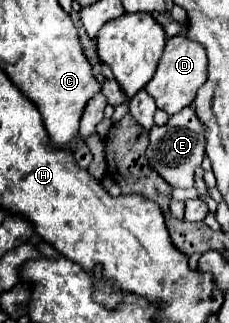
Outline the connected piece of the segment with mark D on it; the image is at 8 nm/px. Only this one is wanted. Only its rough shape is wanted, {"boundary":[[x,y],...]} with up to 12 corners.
{"boundary":[[167,39],[145,91],[175,115],[207,77],[203,45]]}

